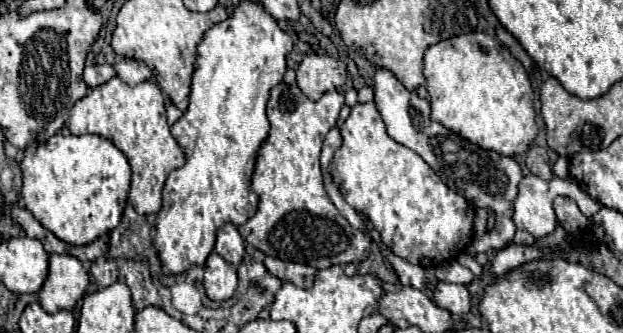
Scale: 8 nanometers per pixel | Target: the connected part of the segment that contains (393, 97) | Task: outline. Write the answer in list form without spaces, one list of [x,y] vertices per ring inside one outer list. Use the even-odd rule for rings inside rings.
[[[377,68],[373,76],[373,88],[375,88],[375,102],[379,108],[379,114],[383,116],[383,122],[387,126],[389,136],[415,150],[439,176],[441,180],[455,192],[461,192],[475,208],[487,208],[495,214],[495,228],[487,234],[483,234],[479,240],[473,240],[467,252],[489,252],[505,248],[505,238],[511,238],[515,234],[515,224],[511,220],[513,214],[513,202],[517,198],[517,186],[523,178],[523,170],[519,162],[511,156],[501,156],[497,152],[487,152],[469,140],[463,140],[455,132],[447,130],[439,122],[433,122],[429,118],[429,102],[421,100],[417,92],[405,90],[405,86],[385,68]],[[495,170],[501,170],[501,176],[497,176]]]

